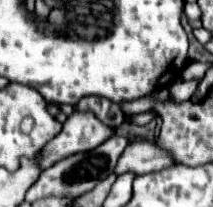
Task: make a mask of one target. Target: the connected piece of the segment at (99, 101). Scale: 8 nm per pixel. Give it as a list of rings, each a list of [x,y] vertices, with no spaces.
[[[96,95],[82,97],[82,101],[78,101],[76,109],[78,111],[92,111],[108,127],[118,127],[118,125],[124,123],[122,109],[116,103],[112,103],[110,99],[104,99],[104,97],[96,97]]]

